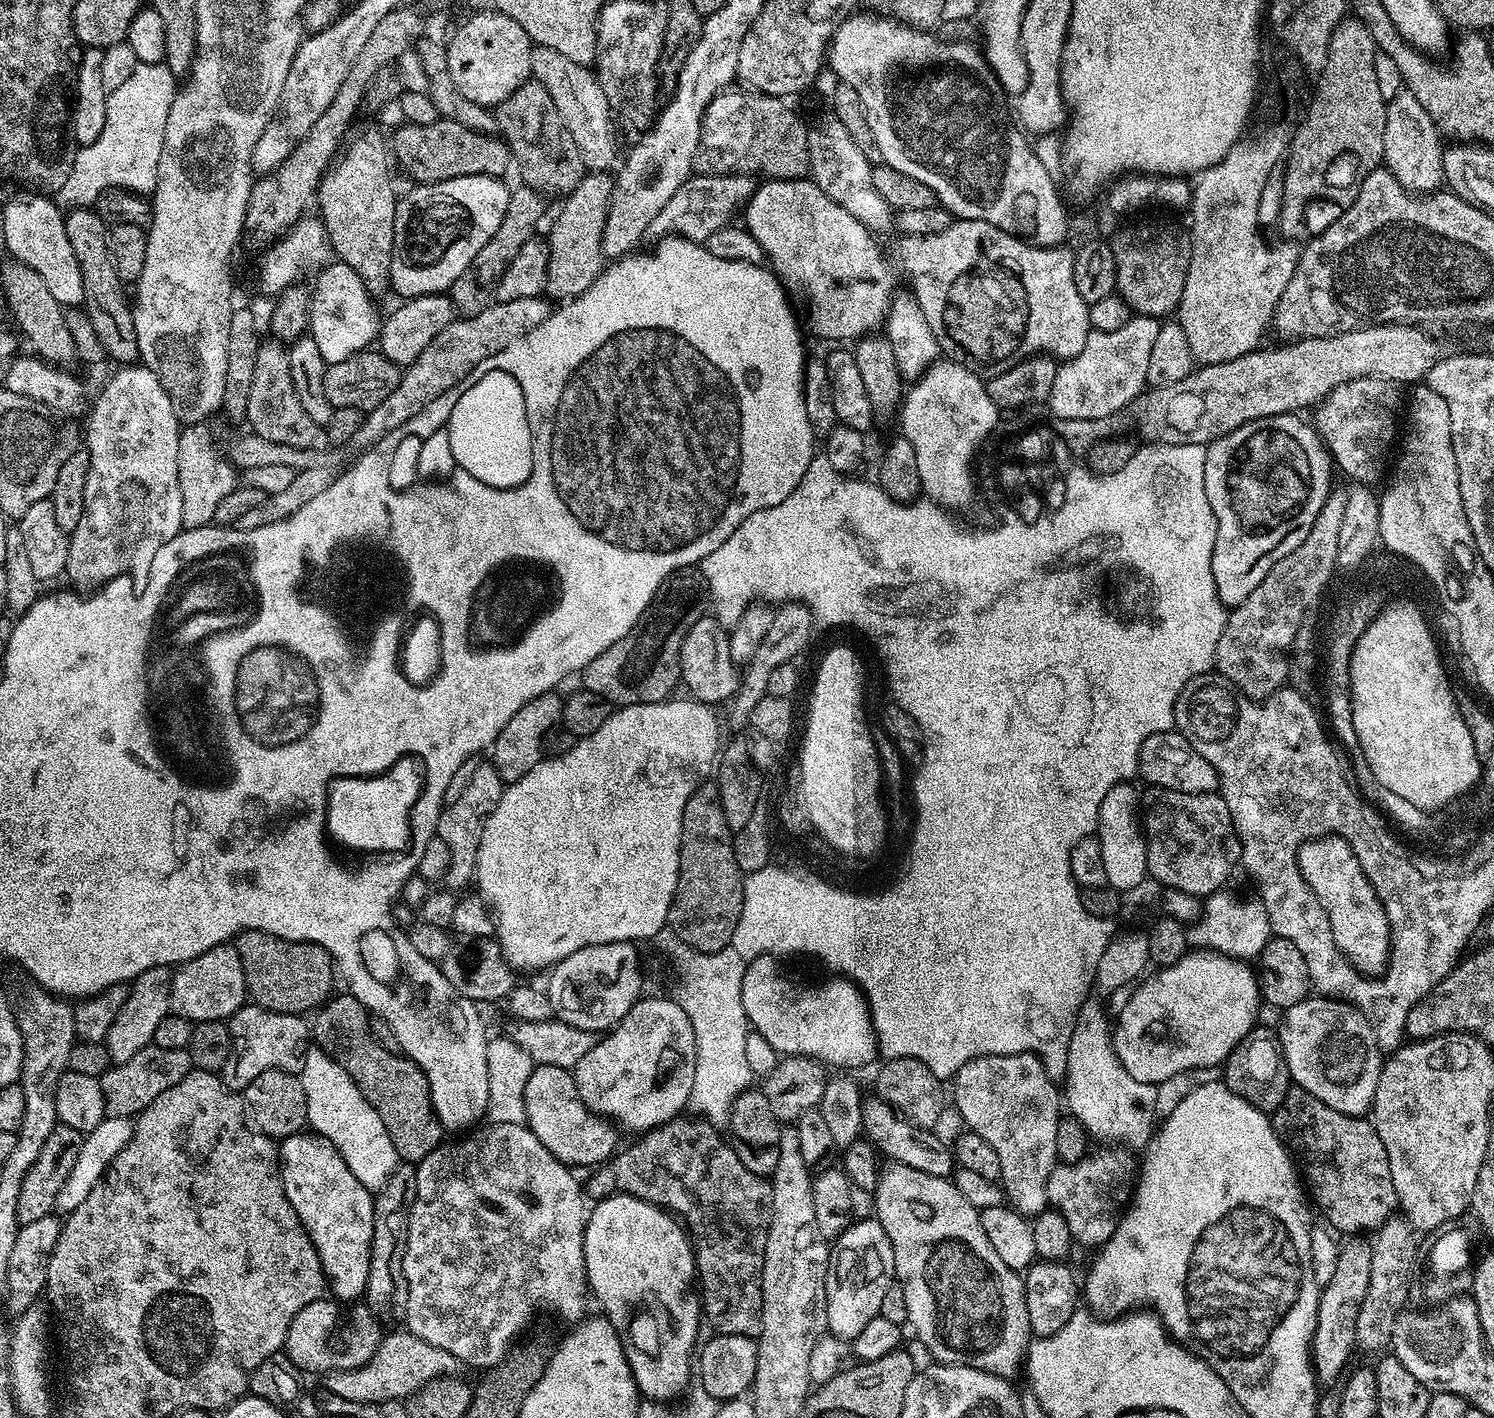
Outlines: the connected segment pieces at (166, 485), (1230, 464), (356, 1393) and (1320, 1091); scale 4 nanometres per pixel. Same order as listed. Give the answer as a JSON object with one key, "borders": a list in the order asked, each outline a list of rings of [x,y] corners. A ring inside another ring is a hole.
{"borders":[[[[124,366],[116,372],[104,384],[100,397],[95,397],[90,411],[86,417],[88,432],[86,428],[86,447],[90,454],[90,474],[86,474],[86,500],[84,502],[84,513],[78,521],[78,526],[72,531],[68,538],[68,553],[66,554],[66,566],[64,571],[67,579],[72,579],[71,587],[76,590],[99,590],[105,584],[119,581],[119,576],[132,572],[135,568],[150,566],[154,562],[154,554],[170,538],[174,538],[184,528],[182,522],[182,490],[178,490],[178,438],[182,431],[180,419],[174,414],[174,406],[170,406],[170,398],[166,390],[160,385],[156,375],[143,366]]],[[[1296,414],[1258,418],[1230,430],[1207,445],[1204,485],[1210,510],[1214,510],[1216,519],[1212,573],[1218,598],[1226,606],[1246,602],[1254,586],[1270,574],[1270,566],[1274,566],[1278,558],[1286,558],[1294,546],[1301,544],[1302,538],[1310,534],[1314,518],[1318,518],[1318,510],[1322,510],[1329,492],[1333,491],[1334,461],[1328,455],[1319,432],[1309,421],[1307,424],[1300,418]]],[[[392,1330],[381,1339],[378,1350],[368,1362],[357,1368],[329,1372],[323,1377],[323,1387],[338,1394],[338,1398],[350,1398],[350,1402],[386,1402],[387,1400],[407,1401],[426,1382],[439,1376],[450,1376],[457,1371],[458,1361],[454,1354],[442,1350],[442,1346],[430,1346],[407,1330]]],[[[1319,994],[1283,1009],[1281,1016],[1278,1031],[1291,1083],[1342,1114],[1364,1116],[1374,1102],[1382,1067],[1382,1050],[1368,1019],[1354,1006]]]]}

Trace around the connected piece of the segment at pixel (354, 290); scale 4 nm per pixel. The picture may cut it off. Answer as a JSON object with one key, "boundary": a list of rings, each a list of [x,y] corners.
{"boundary":[[[343,262],[331,263],[325,263],[319,269],[316,288],[314,284],[311,289],[312,309],[308,315],[310,334],[314,342],[318,342],[318,354],[322,354],[327,365],[342,362],[342,358],[350,358],[355,352],[365,351],[371,345],[368,343],[379,337],[382,323],[381,313],[376,313],[372,305],[375,304],[374,298],[369,295],[366,286],[362,286],[362,278],[358,278],[358,274],[354,274],[354,270]]]}

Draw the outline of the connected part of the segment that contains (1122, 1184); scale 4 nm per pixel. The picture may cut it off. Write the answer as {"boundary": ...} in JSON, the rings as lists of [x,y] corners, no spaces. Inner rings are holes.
{"boundary":[[[1104,1148],[1096,1157],[1085,1158],[1077,1164],[1061,1163],[1053,1168],[1048,1179],[1048,1202],[1055,1211],[1066,1218],[1066,1226],[1070,1226],[1070,1234],[1077,1245],[1089,1244],[1092,1250],[1099,1249],[1114,1234],[1125,1208],[1128,1207],[1134,1191],[1134,1177],[1138,1172],[1137,1161],[1132,1161],[1128,1152],[1120,1148]]]}

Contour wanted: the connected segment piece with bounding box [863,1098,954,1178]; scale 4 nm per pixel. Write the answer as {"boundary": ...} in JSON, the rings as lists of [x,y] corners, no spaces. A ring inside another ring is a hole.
{"boundary":[[[879,1098],[863,1101],[863,1135],[867,1137],[873,1148],[881,1157],[889,1161],[905,1164],[914,1170],[922,1170],[922,1174],[951,1177],[954,1172],[954,1156],[935,1135],[935,1131],[927,1128],[917,1128],[916,1125],[904,1119],[895,1108]]]}

